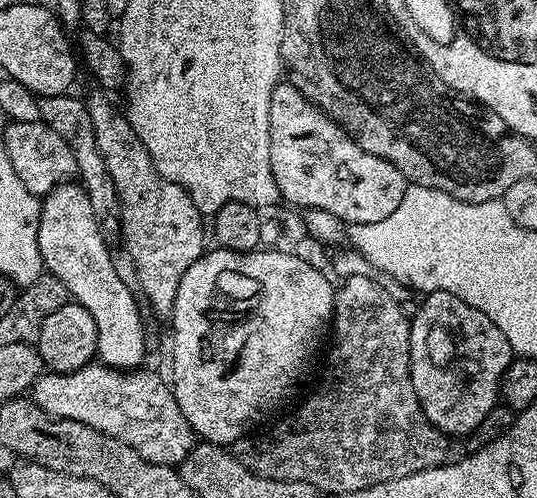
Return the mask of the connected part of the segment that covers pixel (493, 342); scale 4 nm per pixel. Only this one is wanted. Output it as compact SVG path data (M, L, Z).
M429 292L421 300L424 301L421 302L420 309L417 310L416 316L414 312L410 320L410 378L414 382L414 394L418 394L418 402L426 414L426 418L439 432L443 432L445 437L467 438L474 430L474 426L478 426L478 422L482 422L482 418L486 418L486 414L490 414L490 410L497 407L500 400L500 380L506 374L508 363L514 359L513 350L510 342L506 342L506 334L502 334L502 330L498 330L498 326L494 326L494 322L488 315L482 310L474 310L474 306L462 302L462 298L445 292Z

